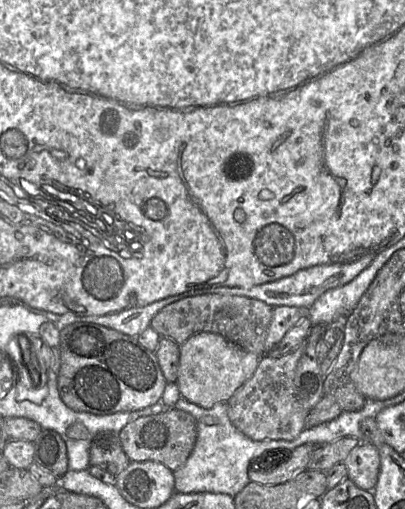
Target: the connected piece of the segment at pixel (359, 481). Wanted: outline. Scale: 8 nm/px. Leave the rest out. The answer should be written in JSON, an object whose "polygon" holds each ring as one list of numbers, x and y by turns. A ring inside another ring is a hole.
{"polygon":[[359,443,348,454,344,464,347,478,366,491,373,491,379,475,380,456,371,443]]}

